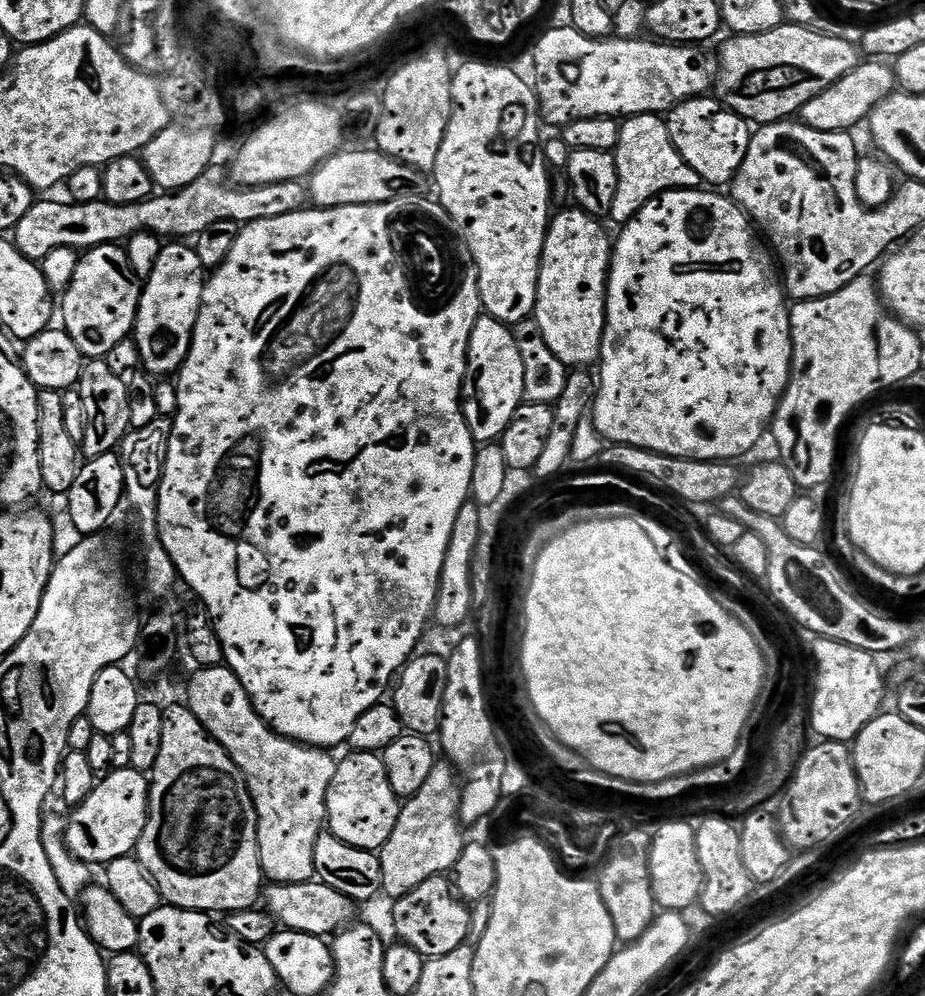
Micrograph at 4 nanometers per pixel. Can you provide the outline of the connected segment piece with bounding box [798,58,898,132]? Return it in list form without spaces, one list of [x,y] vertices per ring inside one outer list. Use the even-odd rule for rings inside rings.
[[[872,58],[867,62],[857,64],[854,70],[850,70],[850,74],[846,74],[838,82],[834,82],[834,86],[822,90],[822,94],[818,94],[818,98],[810,98],[810,102],[806,102],[806,106],[800,108],[798,116],[803,124],[814,130],[847,132],[855,129],[855,124],[862,123],[863,125],[878,104],[887,96],[895,93],[897,88],[893,65]]]

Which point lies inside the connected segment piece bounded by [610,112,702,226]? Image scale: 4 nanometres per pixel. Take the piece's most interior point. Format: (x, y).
(648, 163)

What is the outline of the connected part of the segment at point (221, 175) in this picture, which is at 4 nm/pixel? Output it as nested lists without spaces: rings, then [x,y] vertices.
[[[219,166],[207,168],[190,186],[175,192],[153,194],[133,204],[112,204],[103,198],[94,202],[59,204],[56,200],[37,199],[16,223],[14,243],[26,258],[42,262],[50,250],[74,248],[87,250],[100,244],[120,244],[139,232],[153,232],[164,238],[195,238],[213,222],[238,222],[242,226],[262,218],[282,218],[282,214],[300,212],[309,203],[310,188],[304,180],[274,182],[253,188],[230,182],[227,171]]]

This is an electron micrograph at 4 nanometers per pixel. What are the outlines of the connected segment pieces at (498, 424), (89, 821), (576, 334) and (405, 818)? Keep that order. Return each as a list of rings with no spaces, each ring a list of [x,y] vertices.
[[[481,314],[470,334],[468,378],[462,397],[464,417],[477,445],[490,444],[503,437],[514,414],[525,403],[525,386],[526,370],[522,366],[522,350],[518,350],[515,331],[501,320]]]
[[[131,766],[123,767],[109,771],[95,790],[71,809],[72,816],[67,817],[65,844],[73,856],[86,865],[107,866],[118,858],[133,855],[142,830],[146,830],[149,777]]]
[[[571,206],[565,212],[551,217],[542,250],[542,262],[538,274],[538,298],[534,319],[542,330],[546,346],[555,353],[569,369],[583,369],[599,361],[600,347],[606,326],[606,302],[608,301],[608,269],[612,267],[614,240],[608,237],[601,221],[579,206]]]
[[[437,762],[422,790],[403,801],[398,822],[394,822],[394,834],[390,834],[378,853],[385,897],[399,898],[410,894],[414,886],[422,886],[422,882],[430,878],[451,873],[458,862],[466,843],[466,828],[460,818],[462,784],[456,778],[458,772],[452,764]]]

